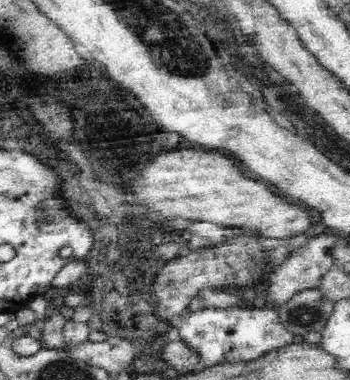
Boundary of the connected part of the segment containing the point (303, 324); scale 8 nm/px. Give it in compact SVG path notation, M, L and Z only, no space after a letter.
M313 288L293 295L288 303L276 311L284 330L293 335L303 335L308 331L320 331L324 328L332 309L332 304L320 302L320 292Z

